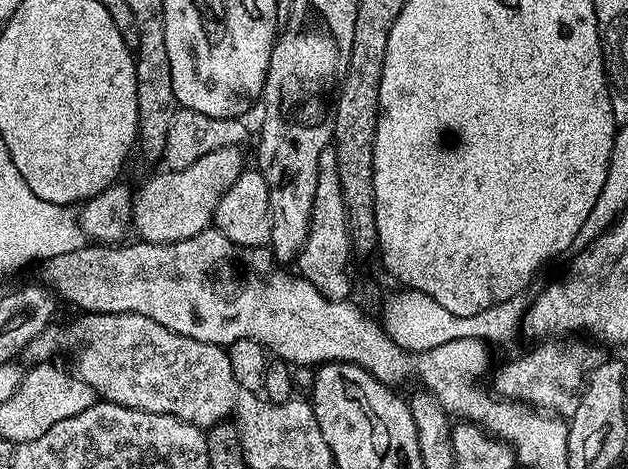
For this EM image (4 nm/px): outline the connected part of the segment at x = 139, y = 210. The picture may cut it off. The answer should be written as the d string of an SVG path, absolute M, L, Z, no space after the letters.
M240 147L214 149L214 153L206 153L206 157L200 157L198 161L194 161L194 165L186 169L177 171L161 169L157 175L150 176L141 185L140 191L138 187L132 204L132 227L140 234L137 236L146 243L173 243L209 230L218 201L222 199L222 193L226 193L226 189L230 189L230 185L234 185L234 181L238 181L240 174L246 170L242 152Z

